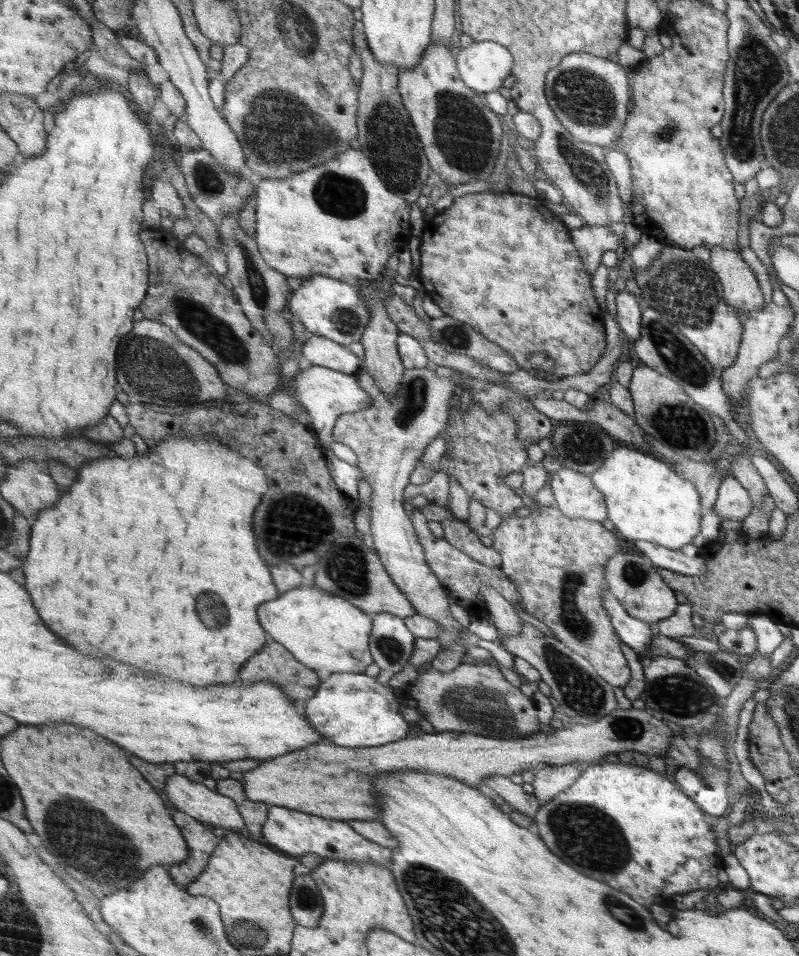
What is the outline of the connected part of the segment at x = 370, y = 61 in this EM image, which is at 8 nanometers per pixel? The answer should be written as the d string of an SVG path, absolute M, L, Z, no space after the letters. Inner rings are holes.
M363 22L355 24L356 50L363 64L363 75L359 83L358 140L362 153L372 162L380 180L390 192L410 203L422 194L422 186L430 174L430 164L424 155L419 133L411 121L406 106L402 104L397 86L399 75L393 64L380 64L367 45Z

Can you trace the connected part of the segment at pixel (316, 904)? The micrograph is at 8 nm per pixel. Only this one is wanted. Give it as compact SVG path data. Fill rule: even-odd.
M310 875L295 877L291 900L296 924L315 927L324 914L324 908L317 884Z

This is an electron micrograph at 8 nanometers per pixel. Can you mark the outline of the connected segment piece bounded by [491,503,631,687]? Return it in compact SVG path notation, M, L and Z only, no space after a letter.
M536 503L526 517L508 516L493 530L494 537L491 548L502 556L502 569L514 583L521 596L522 608L532 616L541 620L552 630L555 638L571 648L576 654L592 664L604 680L611 686L624 687L631 681L630 664L623 654L623 642L616 635L610 615L603 606L603 594L609 591L606 579L606 564L620 552L618 536L614 532L606 532L601 522L585 518L568 518L557 505L542 507Z

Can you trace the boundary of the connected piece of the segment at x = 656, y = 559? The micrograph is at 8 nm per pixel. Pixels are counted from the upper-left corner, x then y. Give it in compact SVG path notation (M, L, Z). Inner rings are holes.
M634 541L642 555L647 556L656 566L685 575L703 575L705 563L700 548L694 544L672 550L652 541Z

